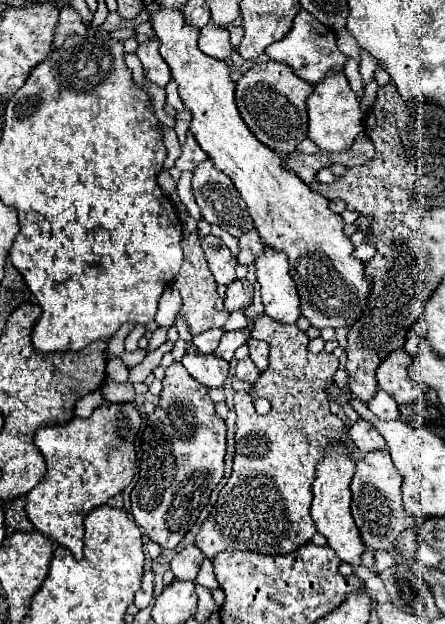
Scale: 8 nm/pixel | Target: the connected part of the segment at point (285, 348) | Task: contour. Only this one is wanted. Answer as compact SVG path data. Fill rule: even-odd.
M268 314L256 318L252 338L270 344L270 366L254 382L252 394L234 394L238 418L232 476L220 490L194 542L208 560L214 560L218 552L228 548L280 556L308 544L318 532L310 518L316 466L332 442L344 444L352 458L360 458L360 450L348 438L348 426L340 416L330 412L324 392L334 378L338 358L328 352L310 354L306 348L308 338L296 324L282 324ZM254 396L270 400L272 410L266 416L254 410Z

